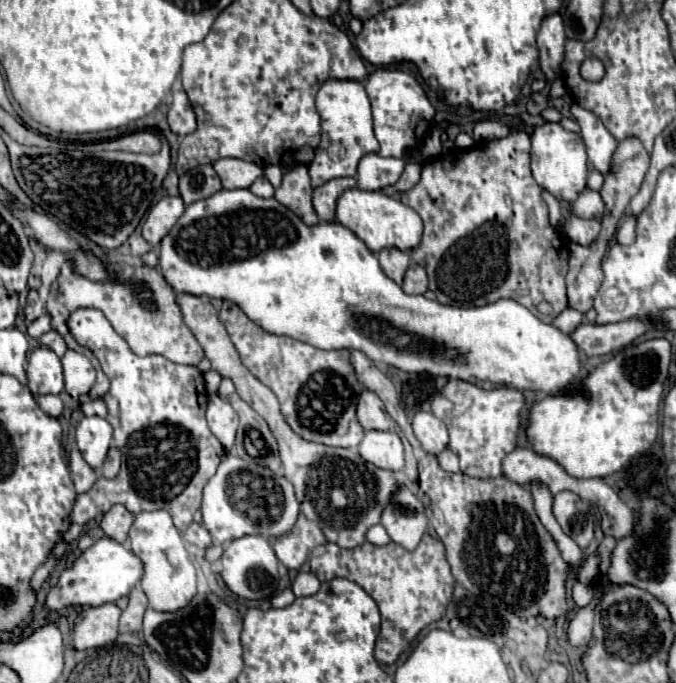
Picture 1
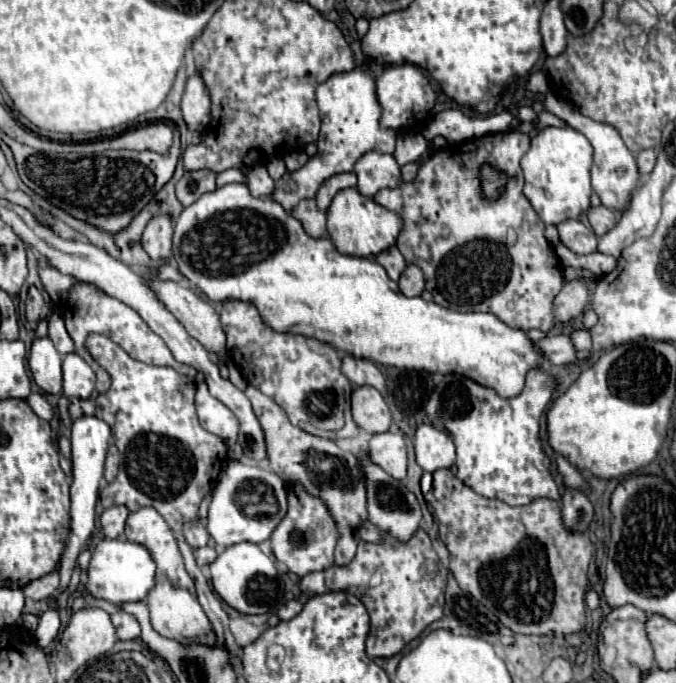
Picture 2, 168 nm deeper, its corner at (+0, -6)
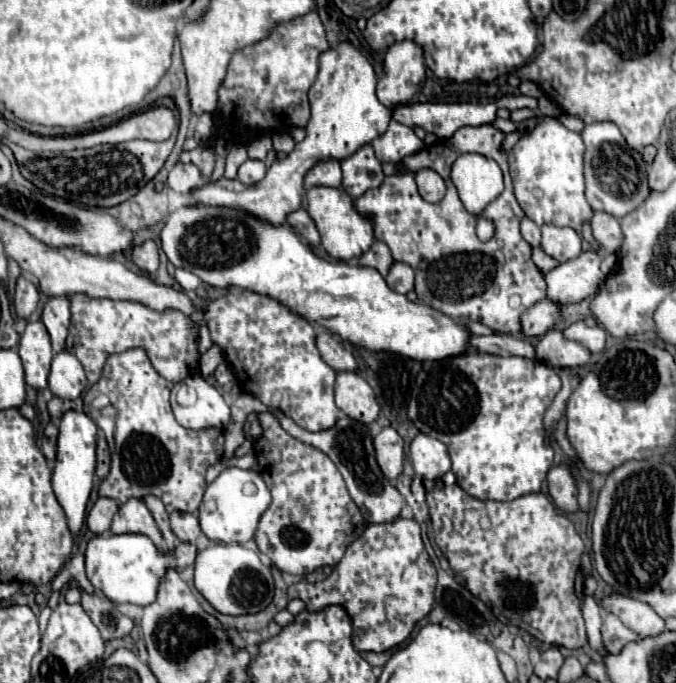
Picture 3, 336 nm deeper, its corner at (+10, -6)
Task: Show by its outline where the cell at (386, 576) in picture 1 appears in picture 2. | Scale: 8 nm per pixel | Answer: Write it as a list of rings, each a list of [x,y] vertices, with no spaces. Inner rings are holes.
[[[419,529],[407,541],[399,541],[389,533],[383,533],[379,543],[359,541],[357,555],[349,565],[333,565],[331,569],[309,573],[301,579],[299,589],[307,597],[331,591],[347,591],[361,599],[371,617],[365,651],[373,659],[399,653],[407,643],[417,639],[429,623],[443,617],[447,573],[449,571],[437,557],[429,535]]]

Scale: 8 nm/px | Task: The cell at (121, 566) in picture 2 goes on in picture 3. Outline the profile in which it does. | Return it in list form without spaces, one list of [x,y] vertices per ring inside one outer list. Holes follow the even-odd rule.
[[[97,535],[87,543],[85,551],[85,571],[87,579],[93,583],[97,591],[109,597],[113,603],[133,603],[133,605],[149,605],[155,601],[157,585],[163,573],[173,567],[189,567],[195,563],[197,549],[191,543],[179,543],[173,553],[157,553],[151,539],[145,535]]]

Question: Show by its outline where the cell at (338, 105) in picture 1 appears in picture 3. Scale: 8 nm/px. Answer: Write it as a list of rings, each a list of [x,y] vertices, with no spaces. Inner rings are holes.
[[[339,43],[335,49],[325,51],[319,57],[319,75],[309,89],[309,103],[311,103],[311,119],[305,127],[307,135],[295,149],[281,161],[275,161],[265,179],[255,185],[243,185],[241,181],[219,179],[217,183],[207,183],[201,189],[191,193],[191,203],[203,205],[225,205],[225,207],[239,207],[255,217],[269,221],[271,225],[285,223],[287,213],[301,207],[303,199],[303,179],[313,165],[321,161],[343,161],[353,155],[359,147],[371,143],[373,139],[385,133],[391,111],[383,107],[375,95],[375,71],[371,63],[351,45]]]

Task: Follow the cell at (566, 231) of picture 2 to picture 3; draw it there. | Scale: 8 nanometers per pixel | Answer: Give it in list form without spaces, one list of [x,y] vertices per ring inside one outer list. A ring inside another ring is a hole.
[[[543,225],[541,233],[543,233],[541,247],[545,249],[547,255],[555,257],[559,263],[565,263],[581,253],[581,235],[575,229]]]

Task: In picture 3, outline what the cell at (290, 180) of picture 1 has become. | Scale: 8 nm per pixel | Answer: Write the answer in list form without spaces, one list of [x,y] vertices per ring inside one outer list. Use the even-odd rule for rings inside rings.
[[[299,207],[299,209],[293,211],[293,213],[289,213],[287,223],[289,223],[309,245],[313,245],[313,247],[319,245],[319,231],[317,231],[313,219],[309,217],[309,213],[307,213],[303,207]]]

